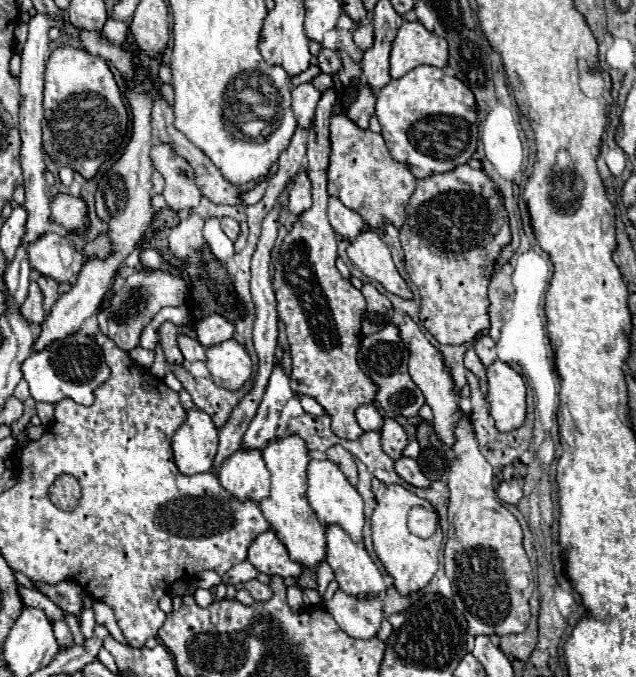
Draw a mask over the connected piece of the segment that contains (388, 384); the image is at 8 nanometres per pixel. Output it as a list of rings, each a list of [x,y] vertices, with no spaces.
[[[390,324],[388,328],[380,330],[378,334],[364,336],[362,346],[360,346],[360,354],[358,354],[358,364],[378,386],[376,404],[382,410],[392,412],[392,414],[400,414],[406,418],[418,414],[420,406],[424,404],[424,394],[420,392],[420,388],[412,382],[412,378],[408,374],[408,348],[402,344],[400,330],[396,324]]]

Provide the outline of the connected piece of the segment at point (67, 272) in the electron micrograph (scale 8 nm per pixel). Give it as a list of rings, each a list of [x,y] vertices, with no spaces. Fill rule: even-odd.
[[[54,232],[38,236],[28,244],[26,252],[32,270],[54,278],[56,282],[74,284],[84,262],[84,256],[74,250],[74,244],[66,236],[58,236]]]

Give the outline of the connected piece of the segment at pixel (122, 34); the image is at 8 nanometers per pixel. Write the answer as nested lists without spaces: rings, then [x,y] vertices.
[[[109,18],[102,28],[102,34],[106,34],[110,40],[114,40],[116,45],[122,45],[126,40],[128,30],[128,23]]]

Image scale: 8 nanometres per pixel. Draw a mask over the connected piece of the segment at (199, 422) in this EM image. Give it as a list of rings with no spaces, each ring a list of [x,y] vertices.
[[[198,408],[186,412],[186,420],[174,432],[172,450],[182,474],[208,472],[218,448],[218,428],[212,418]]]

